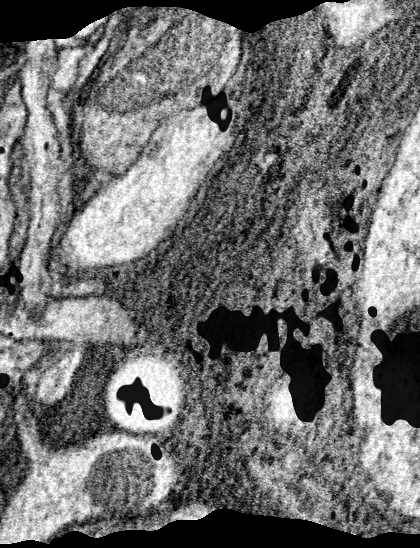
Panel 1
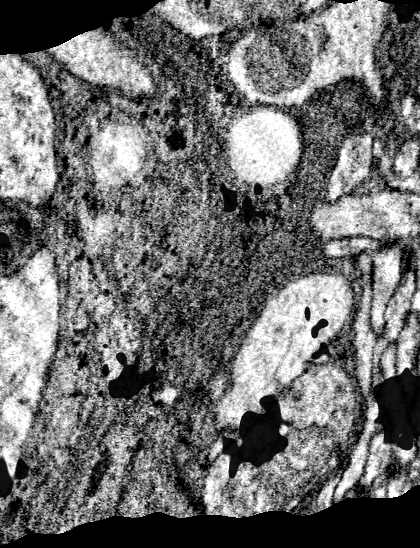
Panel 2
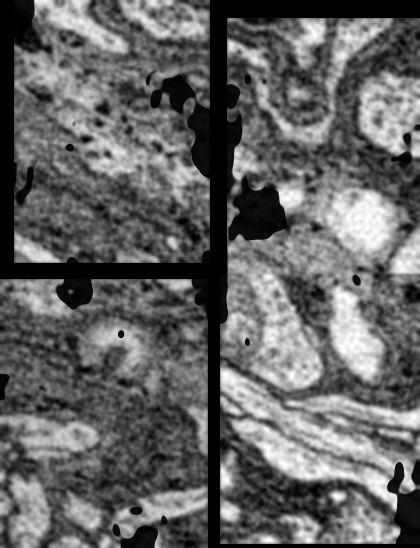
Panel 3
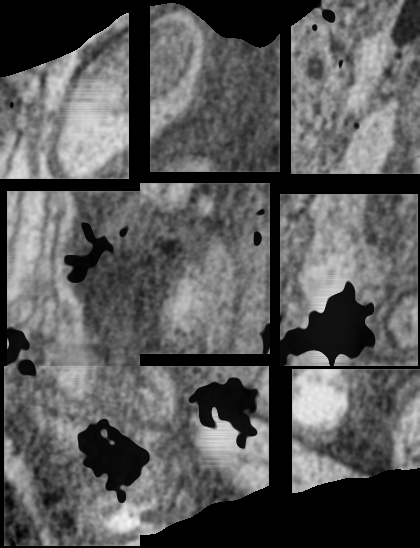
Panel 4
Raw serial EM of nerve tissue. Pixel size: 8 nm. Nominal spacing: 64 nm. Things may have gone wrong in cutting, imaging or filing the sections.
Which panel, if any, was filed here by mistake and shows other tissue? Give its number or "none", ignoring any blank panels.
none

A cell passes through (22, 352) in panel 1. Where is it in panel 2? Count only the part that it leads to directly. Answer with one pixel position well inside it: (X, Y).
(404, 163)

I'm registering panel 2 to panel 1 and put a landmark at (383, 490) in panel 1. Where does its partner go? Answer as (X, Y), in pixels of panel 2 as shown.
(17, 76)

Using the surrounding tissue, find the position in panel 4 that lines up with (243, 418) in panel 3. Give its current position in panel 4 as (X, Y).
(19, 113)

